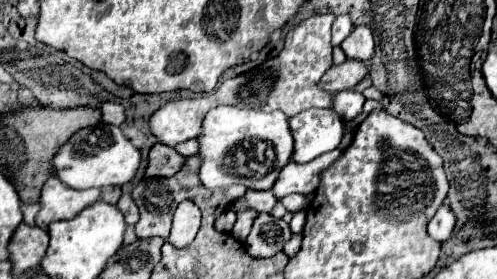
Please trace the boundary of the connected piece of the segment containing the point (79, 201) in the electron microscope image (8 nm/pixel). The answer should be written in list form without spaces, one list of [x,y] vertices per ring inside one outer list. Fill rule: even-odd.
[[[50,177],[46,185],[42,187],[42,197],[40,197],[40,213],[36,217],[38,227],[48,229],[52,221],[60,219],[72,219],[76,217],[82,209],[88,205],[96,203],[102,199],[100,189],[72,189],[64,183],[58,181],[58,177]]]

